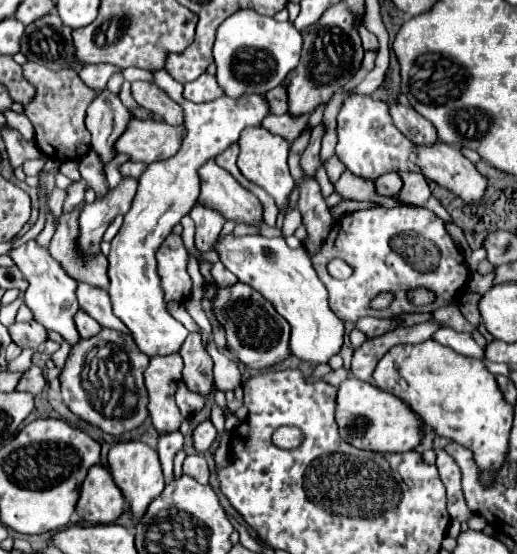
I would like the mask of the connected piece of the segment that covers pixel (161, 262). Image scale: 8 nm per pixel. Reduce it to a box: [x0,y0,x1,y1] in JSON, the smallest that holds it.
[158,234,190,302]

